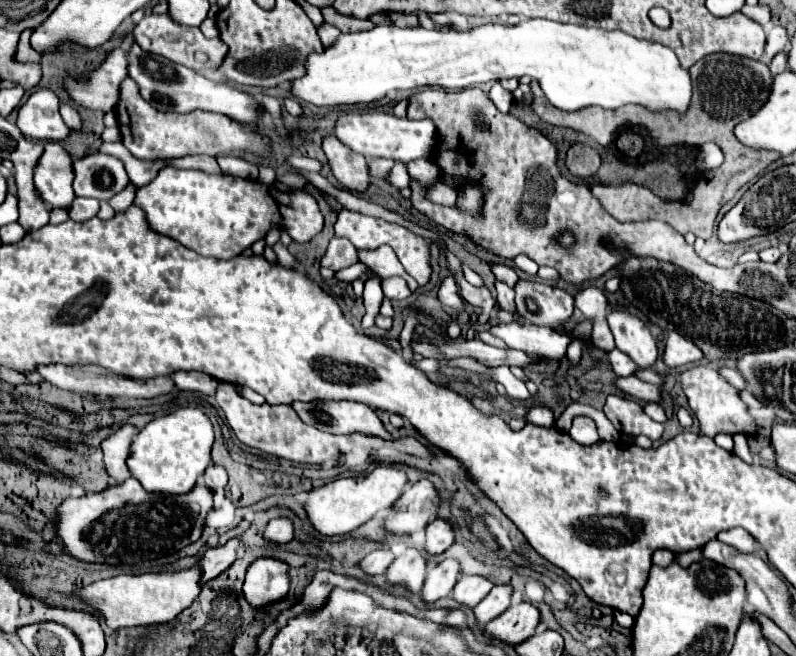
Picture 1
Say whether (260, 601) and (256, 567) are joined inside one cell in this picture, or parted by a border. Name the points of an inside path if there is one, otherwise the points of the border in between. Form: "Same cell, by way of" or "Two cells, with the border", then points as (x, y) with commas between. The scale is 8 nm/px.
Same cell, by way of (260, 584)

